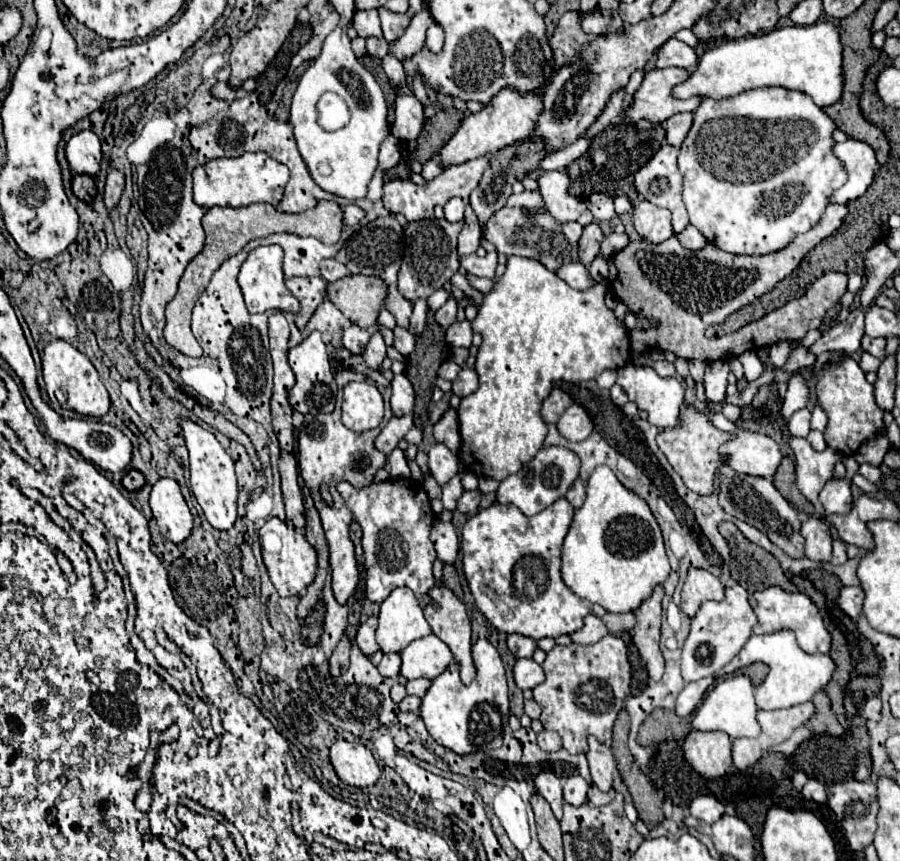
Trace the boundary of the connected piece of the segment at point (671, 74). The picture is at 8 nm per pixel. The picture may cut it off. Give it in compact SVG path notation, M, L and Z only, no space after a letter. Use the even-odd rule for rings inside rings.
M665 68L665 70L651 70L645 74L641 88L635 94L633 106L627 110L625 120L627 122L639 122L641 118L661 124L673 114L679 112L693 112L701 98L689 98L689 100L679 100L671 92L677 84L685 82L691 74L683 68Z

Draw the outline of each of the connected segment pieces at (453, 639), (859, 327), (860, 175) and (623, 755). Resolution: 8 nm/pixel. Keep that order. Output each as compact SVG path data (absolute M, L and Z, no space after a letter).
M443 584L429 590L431 602L425 606L425 618L435 636L439 636L453 652L461 666L461 680L469 684L475 676L471 660L471 622L463 602Z
M851 310L849 318L843 324L837 324L829 328L823 338L819 338L813 346L811 352L823 354L827 350L843 352L843 354L853 354L861 348L861 338L865 334L865 324L863 324L863 310Z
M849 138L843 144L835 144L833 150L845 162L849 170L849 180L833 194L831 202L847 204L849 200L855 200L865 194L865 190L871 186L875 178L879 164L875 158L875 150L869 144L853 138Z
M621 710L613 726L613 756L621 772L621 778L633 798L633 804L639 812L639 818L647 824L647 828L655 828L663 820L661 798L653 788L653 784L649 782L649 778L641 772L641 768L629 754L627 736L629 736L629 714L627 710Z

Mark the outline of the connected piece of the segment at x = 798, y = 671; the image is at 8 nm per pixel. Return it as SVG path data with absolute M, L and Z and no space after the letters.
M779 630L779 632L763 634L763 636L753 634L749 638L749 642L745 644L745 648L725 666L725 674L731 674L739 668L745 668L753 662L765 662L771 668L765 682L761 686L757 686L757 694L755 694L757 706L761 710L791 708L791 706L797 706L801 702L811 700L817 692L827 688L827 684L831 680L831 674L835 670L835 662L831 660L831 656L803 652L797 646L795 634L791 630Z

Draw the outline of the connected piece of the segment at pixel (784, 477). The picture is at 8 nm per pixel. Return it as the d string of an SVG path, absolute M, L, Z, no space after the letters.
M783 458L781 466L777 468L775 488L781 492L781 496L783 496L797 512L813 514L813 504L799 492L797 484L795 484L795 464L793 464L791 458Z

